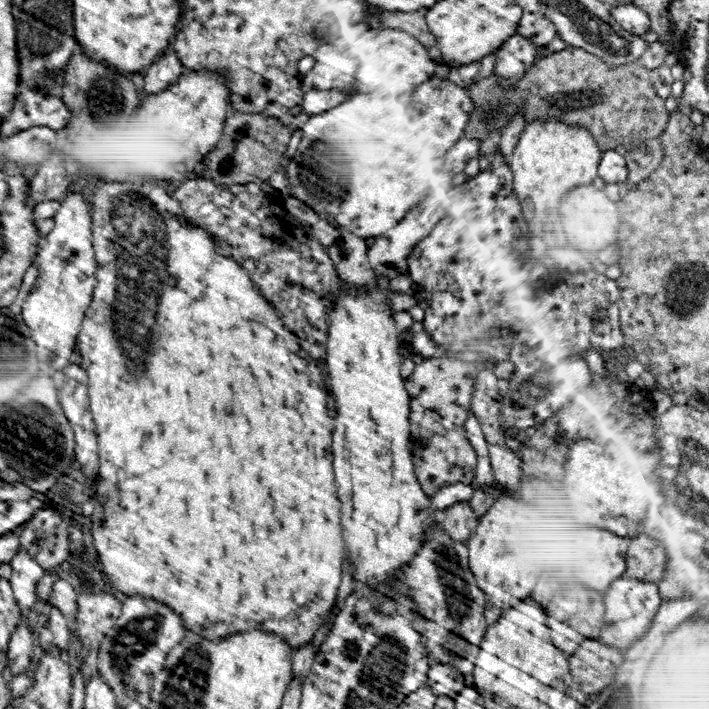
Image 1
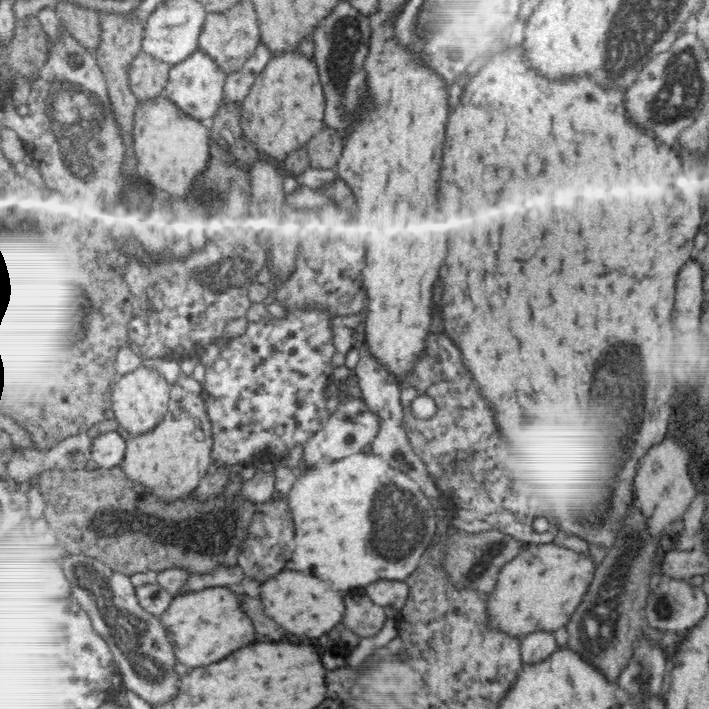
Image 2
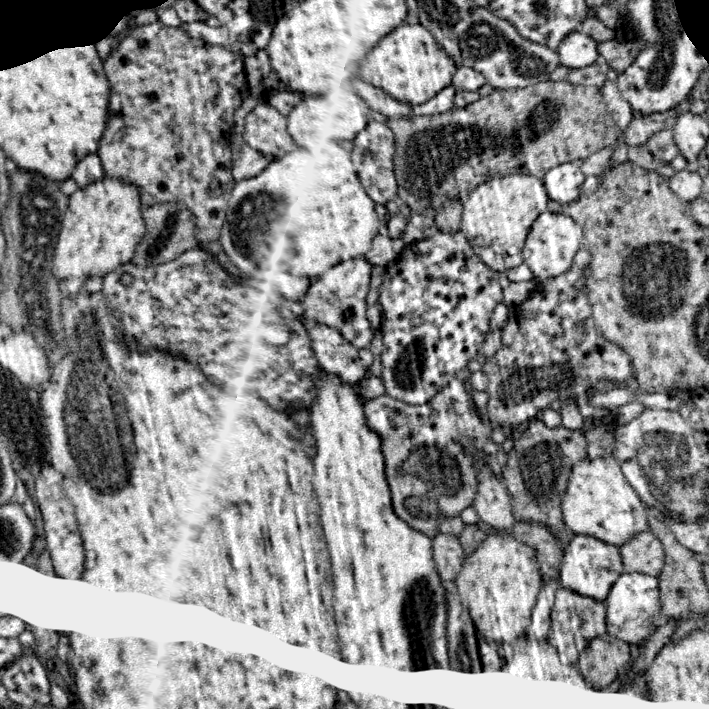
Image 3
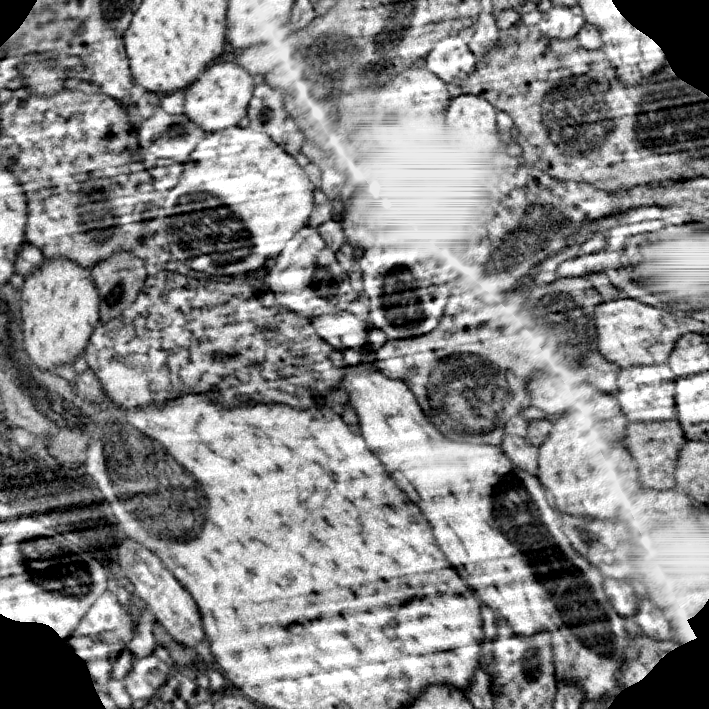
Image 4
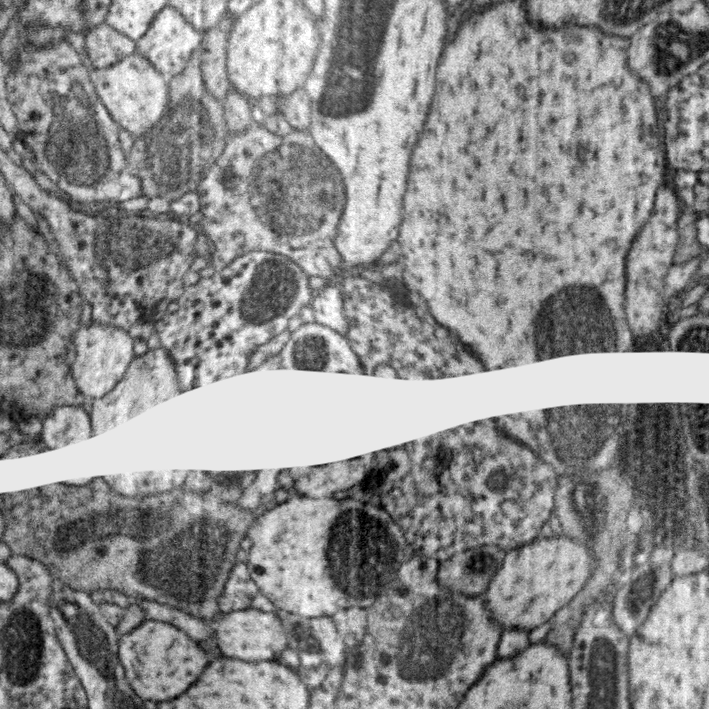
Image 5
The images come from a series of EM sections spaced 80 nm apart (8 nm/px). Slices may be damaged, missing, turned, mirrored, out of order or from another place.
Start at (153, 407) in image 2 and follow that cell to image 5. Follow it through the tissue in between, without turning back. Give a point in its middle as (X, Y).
(103, 354)

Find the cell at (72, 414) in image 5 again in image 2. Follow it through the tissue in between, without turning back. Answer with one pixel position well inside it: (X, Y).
(108, 449)

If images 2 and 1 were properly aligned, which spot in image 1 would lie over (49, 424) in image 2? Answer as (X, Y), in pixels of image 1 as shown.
(675, 181)

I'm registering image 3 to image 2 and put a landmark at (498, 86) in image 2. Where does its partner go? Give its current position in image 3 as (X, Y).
(298, 698)

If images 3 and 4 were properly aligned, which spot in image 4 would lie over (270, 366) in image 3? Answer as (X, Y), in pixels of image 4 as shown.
(278, 363)

